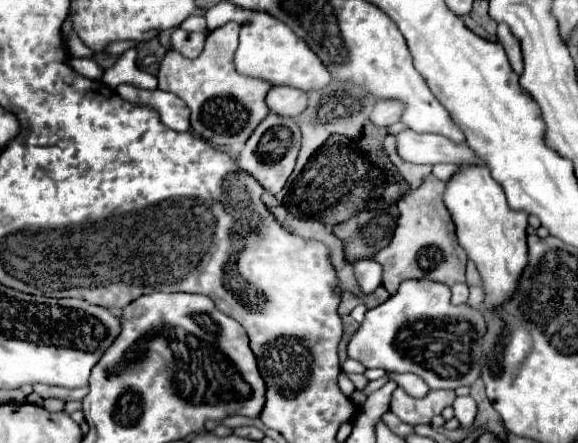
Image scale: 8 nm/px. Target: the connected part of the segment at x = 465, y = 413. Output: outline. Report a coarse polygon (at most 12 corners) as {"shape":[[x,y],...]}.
{"shape":[[470,396],[456,398],[452,406],[460,426],[470,426],[476,402]]}

